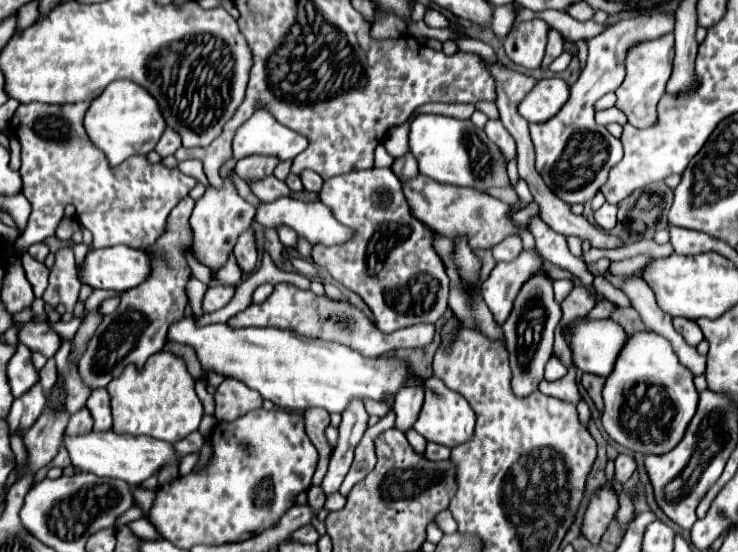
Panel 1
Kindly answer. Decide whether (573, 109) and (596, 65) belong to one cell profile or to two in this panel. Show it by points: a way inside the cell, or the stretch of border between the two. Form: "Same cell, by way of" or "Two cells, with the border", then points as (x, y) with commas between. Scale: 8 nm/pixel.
Same cell, by way of (585, 86)

